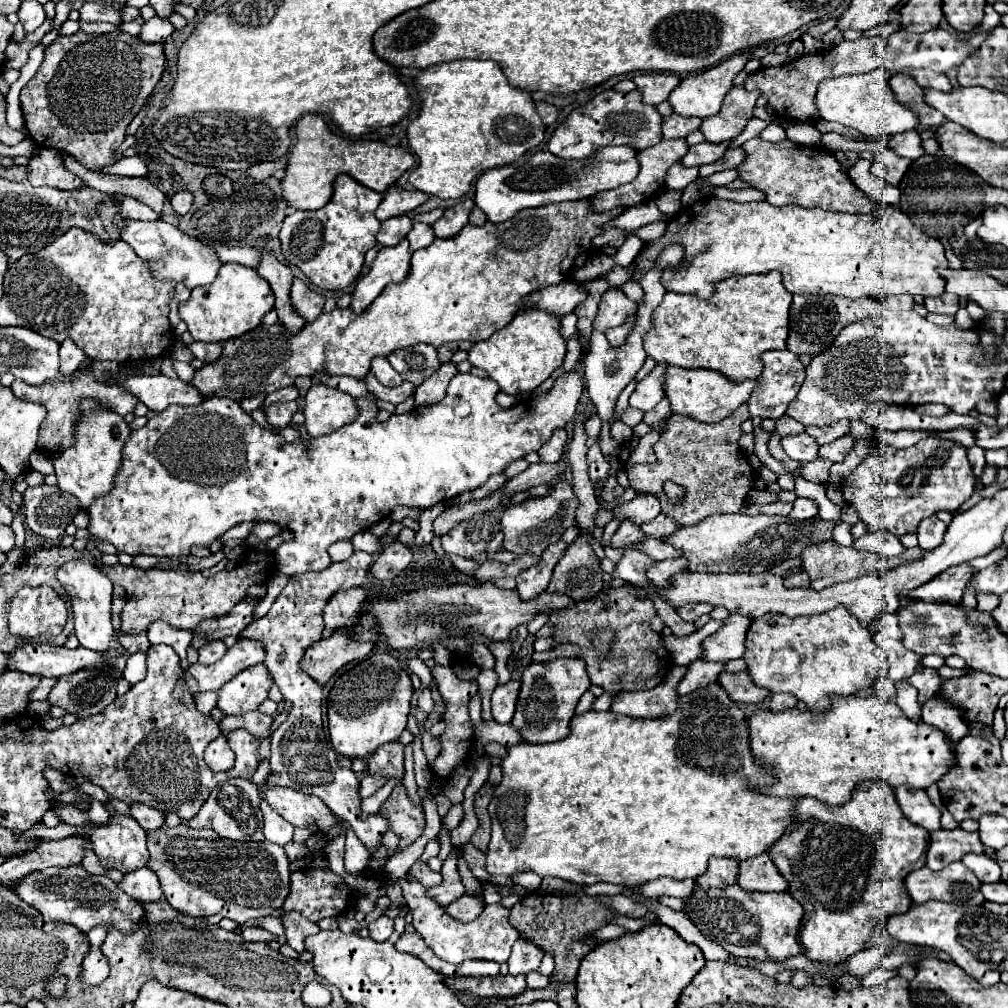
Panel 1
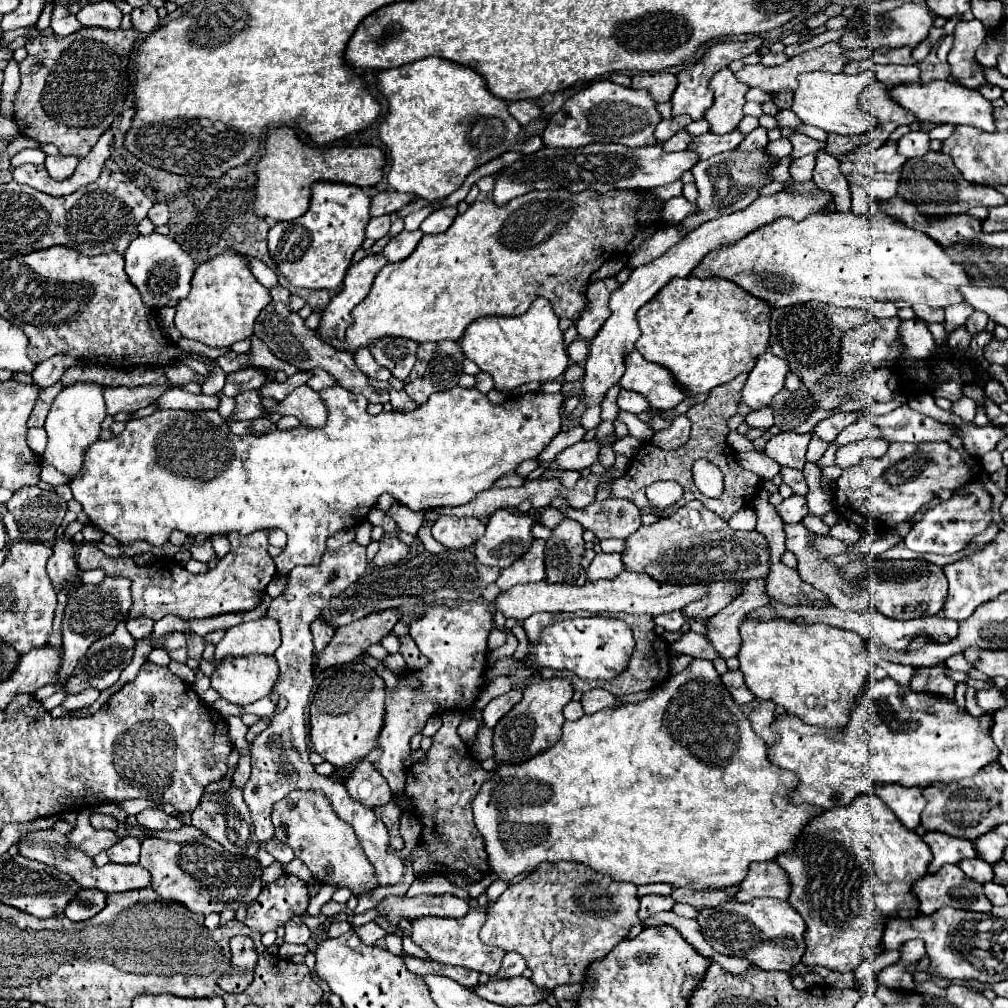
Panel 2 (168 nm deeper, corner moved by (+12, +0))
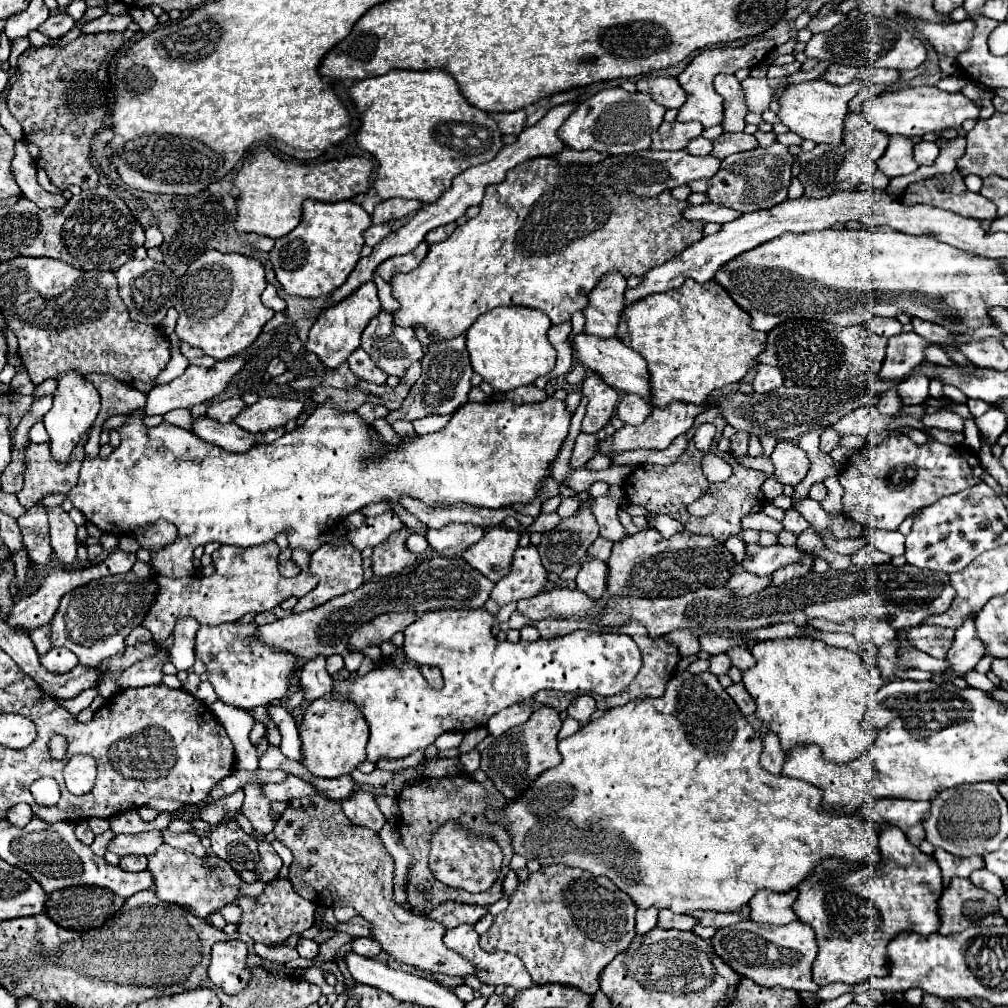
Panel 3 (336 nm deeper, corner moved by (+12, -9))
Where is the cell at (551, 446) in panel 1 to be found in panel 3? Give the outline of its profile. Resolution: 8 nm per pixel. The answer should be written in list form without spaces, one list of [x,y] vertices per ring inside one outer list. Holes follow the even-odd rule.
[[[579,434],[577,444],[573,448],[573,456],[571,456],[571,466],[583,468],[597,452],[599,452],[597,436],[595,434]]]

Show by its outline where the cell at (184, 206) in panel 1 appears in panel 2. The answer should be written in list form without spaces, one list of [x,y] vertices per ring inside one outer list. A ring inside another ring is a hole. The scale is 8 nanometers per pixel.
[[[155,203],[147,215],[153,225],[167,225],[167,219],[169,219],[169,207],[165,203]]]

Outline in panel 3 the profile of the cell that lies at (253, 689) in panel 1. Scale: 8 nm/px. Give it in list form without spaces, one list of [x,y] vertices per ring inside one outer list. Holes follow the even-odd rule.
[[[227,624],[227,626],[201,626],[197,632],[197,642],[195,642],[195,656],[207,666],[209,670],[209,682],[213,684],[217,696],[235,708],[241,710],[251,710],[257,706],[267,706],[273,700],[285,700],[287,692],[291,688],[291,678],[293,672],[299,670],[299,660],[297,656],[271,648],[267,644],[261,644],[257,638],[257,626],[255,624]]]

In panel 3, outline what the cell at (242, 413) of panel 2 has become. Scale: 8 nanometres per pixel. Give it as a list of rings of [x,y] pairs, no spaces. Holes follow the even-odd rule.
[[[241,398],[215,400],[215,402],[211,402],[211,406],[207,408],[207,418],[225,424],[225,422],[231,422],[243,408],[245,408],[245,402],[243,402]]]

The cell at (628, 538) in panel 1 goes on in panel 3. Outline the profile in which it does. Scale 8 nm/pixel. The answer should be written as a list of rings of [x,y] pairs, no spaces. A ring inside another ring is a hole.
[[[645,530],[613,544],[607,568],[607,594],[611,596],[673,598],[687,590],[699,590],[699,586],[725,586],[733,574],[733,556],[723,544],[707,536],[681,532],[665,540],[657,530]]]

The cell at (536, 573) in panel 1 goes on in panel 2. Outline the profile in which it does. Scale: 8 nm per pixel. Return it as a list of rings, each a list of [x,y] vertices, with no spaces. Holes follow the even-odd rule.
[[[535,539],[527,555],[523,555],[519,561],[515,561],[511,567],[503,569],[499,579],[495,581],[501,591],[511,589],[517,583],[537,583],[545,579],[545,565],[543,565],[543,555],[545,555],[545,541]]]

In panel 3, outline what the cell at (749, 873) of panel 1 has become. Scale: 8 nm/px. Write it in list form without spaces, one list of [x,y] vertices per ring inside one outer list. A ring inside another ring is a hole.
[[[759,890],[755,898],[751,898],[751,920],[767,922],[767,924],[789,924],[797,920],[793,912],[793,902],[797,898],[797,890],[775,894],[769,890]]]

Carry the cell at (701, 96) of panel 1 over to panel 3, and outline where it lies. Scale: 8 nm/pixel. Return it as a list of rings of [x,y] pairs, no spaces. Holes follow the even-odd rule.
[[[753,38],[747,44],[739,46],[739,48],[729,48],[729,46],[721,46],[721,48],[711,48],[711,50],[703,50],[699,56],[695,56],[689,66],[677,76],[681,88],[687,92],[687,102],[679,108],[679,122],[687,122],[687,120],[697,120],[701,122],[705,128],[717,126],[723,122],[723,98],[715,92],[713,88],[713,78],[719,72],[725,74],[735,74],[741,68],[753,68],[757,64],[761,64],[767,54],[775,50],[775,40],[771,38]]]

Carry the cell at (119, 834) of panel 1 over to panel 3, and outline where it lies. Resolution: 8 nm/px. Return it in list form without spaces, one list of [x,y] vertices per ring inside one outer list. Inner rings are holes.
[[[123,856],[119,868],[127,870],[127,872],[143,872],[147,868],[147,858],[143,858],[143,856]]]

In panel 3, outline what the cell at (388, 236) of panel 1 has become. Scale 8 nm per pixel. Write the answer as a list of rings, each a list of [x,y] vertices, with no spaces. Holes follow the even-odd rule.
[[[373,224],[365,230],[365,244],[367,246],[375,246],[377,242],[381,242],[387,234],[391,232],[389,224]]]

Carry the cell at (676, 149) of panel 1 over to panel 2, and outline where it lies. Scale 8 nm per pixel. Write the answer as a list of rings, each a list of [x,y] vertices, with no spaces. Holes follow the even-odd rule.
[[[679,131],[679,133],[675,133],[671,139],[667,139],[667,141],[661,141],[659,145],[661,145],[661,149],[665,151],[665,153],[673,153],[673,151],[685,151],[685,147],[691,143],[691,135],[689,133],[685,133],[685,131]]]

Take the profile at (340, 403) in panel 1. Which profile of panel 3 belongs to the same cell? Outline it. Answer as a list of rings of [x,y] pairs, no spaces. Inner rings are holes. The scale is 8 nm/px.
[[[259,398],[253,406],[245,406],[245,410],[233,420],[239,428],[247,432],[263,432],[295,420],[303,410],[303,402],[287,400],[287,398]]]

